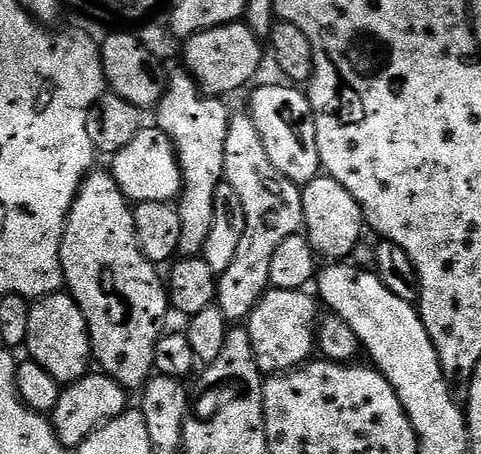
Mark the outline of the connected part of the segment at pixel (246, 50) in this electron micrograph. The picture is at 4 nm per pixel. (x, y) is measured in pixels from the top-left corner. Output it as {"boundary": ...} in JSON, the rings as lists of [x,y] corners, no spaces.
{"boundary":[[[244,22],[221,24],[219,28],[203,28],[185,41],[186,60],[184,67],[198,87],[208,96],[229,97],[229,92],[238,92],[258,72],[262,64],[262,48],[259,37]]]}

